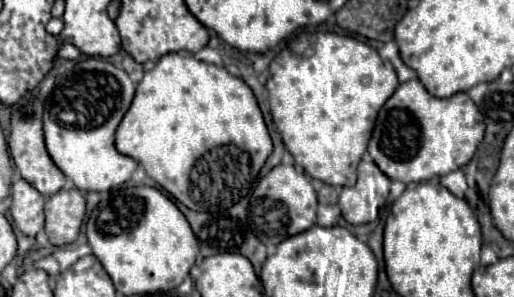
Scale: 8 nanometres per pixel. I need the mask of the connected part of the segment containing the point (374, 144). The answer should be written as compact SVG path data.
M413 78L399 84L393 96L379 110L379 118L369 140L369 154L383 174L399 182L425 182L433 176L445 176L463 168L483 140L483 116L467 92L451 98L431 96L423 84Z

